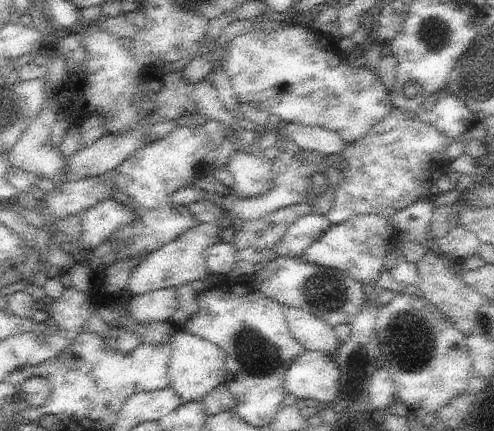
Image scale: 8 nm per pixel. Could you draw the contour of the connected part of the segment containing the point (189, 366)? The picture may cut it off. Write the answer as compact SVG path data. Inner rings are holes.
M177 327L170 342L172 357L168 364L170 387L183 403L202 401L214 388L225 382L227 376L225 354L216 344Z

